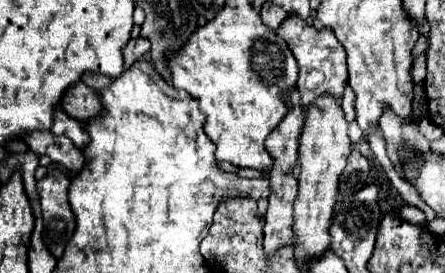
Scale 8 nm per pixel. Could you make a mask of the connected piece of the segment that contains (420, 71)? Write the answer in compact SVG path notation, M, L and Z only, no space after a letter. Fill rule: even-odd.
M422 54L415 58L411 71L414 84L422 84L426 78L426 57Z

